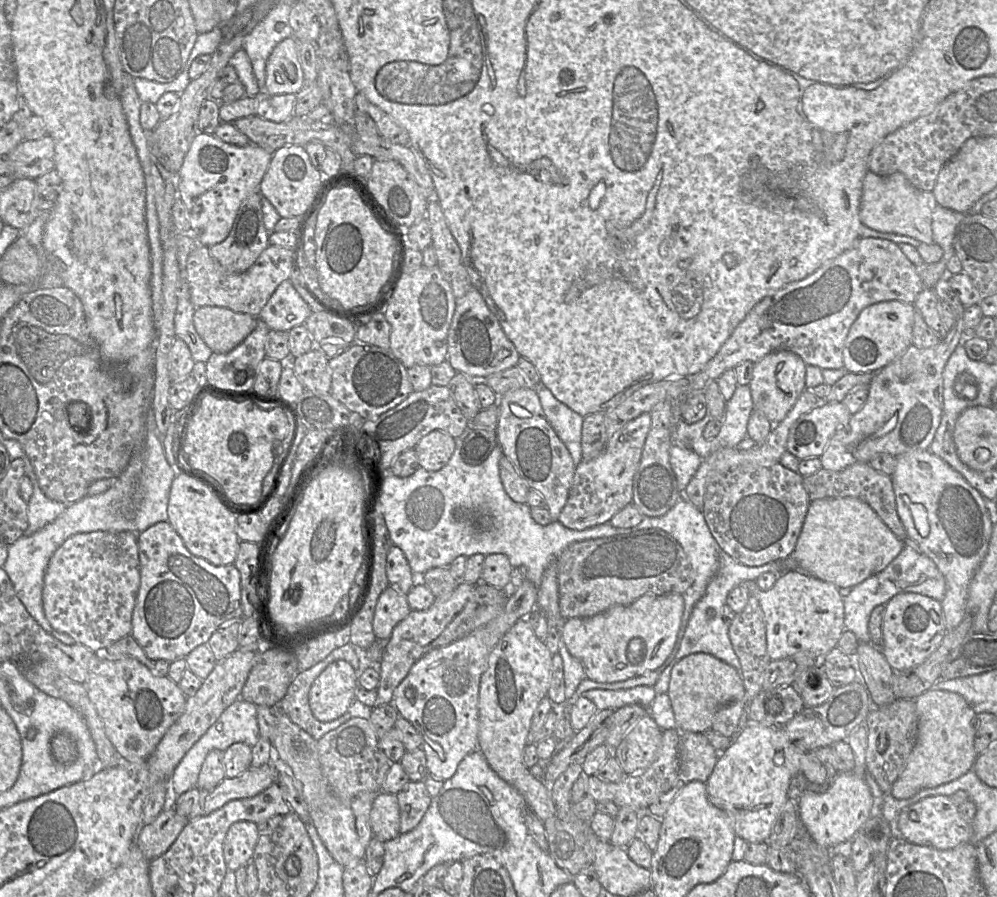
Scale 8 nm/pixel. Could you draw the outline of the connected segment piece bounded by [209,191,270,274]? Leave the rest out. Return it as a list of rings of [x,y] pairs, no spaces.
[[[255,191],[242,202],[228,237],[221,243],[209,247],[209,252],[227,271],[244,273],[270,245],[269,234],[263,222],[261,193]]]

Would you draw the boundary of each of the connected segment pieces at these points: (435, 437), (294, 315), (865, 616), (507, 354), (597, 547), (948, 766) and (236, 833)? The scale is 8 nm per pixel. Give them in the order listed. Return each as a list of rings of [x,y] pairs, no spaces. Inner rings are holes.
[[[433,430],[422,437],[414,449],[420,467],[428,471],[438,471],[448,463],[455,447],[455,438],[450,434]]]
[[[287,279],[278,285],[257,318],[270,330],[289,331],[303,324],[311,312],[291,280]]]
[[[904,546],[885,569],[852,587],[848,596],[843,598],[844,627],[853,632],[859,642],[870,643],[868,622],[876,606],[886,605],[892,597],[902,592],[922,594],[941,602],[945,590],[945,578],[936,564],[927,555]]]
[[[476,288],[456,299],[447,344],[447,360],[452,367],[457,372],[476,380],[484,380],[491,374],[515,367],[520,358],[514,344],[505,335],[499,321]]]
[[[632,528],[628,533],[569,544],[558,557],[558,599],[564,619],[592,617],[607,609],[630,605],[646,594],[684,594],[693,583],[693,569],[681,545],[659,528]]]
[[[929,689],[915,699],[918,734],[908,762],[894,782],[890,794],[907,799],[926,788],[935,788],[958,779],[973,769],[978,757],[974,748],[976,713],[959,694]]]
[[[237,821],[231,825],[223,844],[224,860],[229,870],[236,871],[251,862],[259,836],[258,825],[254,822]]]

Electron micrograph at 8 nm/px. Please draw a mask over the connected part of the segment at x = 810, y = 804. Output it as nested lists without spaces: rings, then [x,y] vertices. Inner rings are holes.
[[[861,724],[854,729],[846,742],[854,753],[855,766],[853,770],[840,773],[824,793],[805,792],[797,801],[802,827],[816,843],[826,848],[832,848],[839,843],[852,840],[862,825],[872,816],[872,795],[865,781],[867,726]]]

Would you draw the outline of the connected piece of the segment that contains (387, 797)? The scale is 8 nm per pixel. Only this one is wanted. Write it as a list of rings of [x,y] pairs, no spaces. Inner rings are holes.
[[[380,792],[373,801],[371,827],[374,837],[387,842],[400,833],[400,806],[397,795]]]

